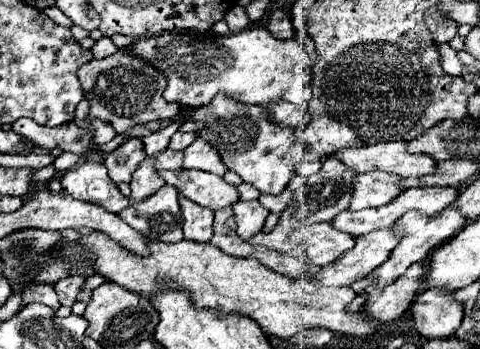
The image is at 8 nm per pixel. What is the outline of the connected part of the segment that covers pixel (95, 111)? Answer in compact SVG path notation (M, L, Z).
M117 50L103 60L83 64L77 70L77 78L85 92L85 100L89 100L89 116L111 124L117 134L127 132L137 124L175 118L179 112L179 104L165 102L161 96L165 88L163 76L159 76L159 72L155 72L149 64L143 64L143 60L135 60L123 50Z

